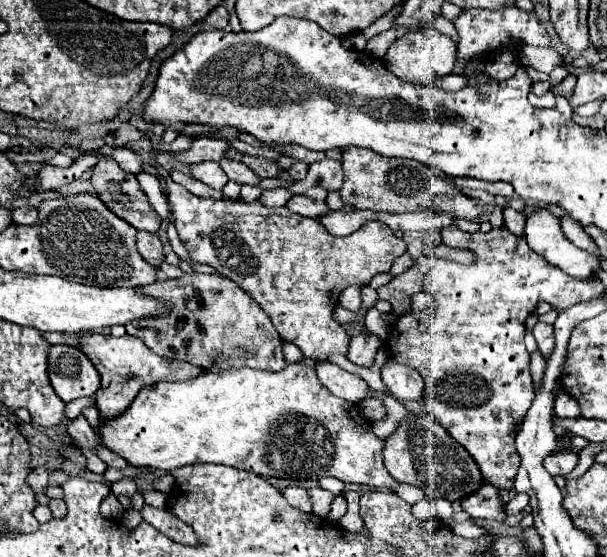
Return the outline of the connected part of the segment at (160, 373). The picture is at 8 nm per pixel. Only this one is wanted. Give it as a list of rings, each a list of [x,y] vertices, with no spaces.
[[[86,335],[80,341],[80,349],[88,355],[88,359],[96,365],[100,377],[102,377],[102,387],[96,391],[96,407],[100,411],[102,421],[110,421],[120,417],[134,401],[138,391],[142,387],[160,383],[160,381],[186,381],[192,377],[198,377],[202,373],[202,367],[186,363],[186,361],[170,361],[160,355],[156,355],[150,347],[140,337],[124,335],[124,337],[112,337],[112,335]]]

